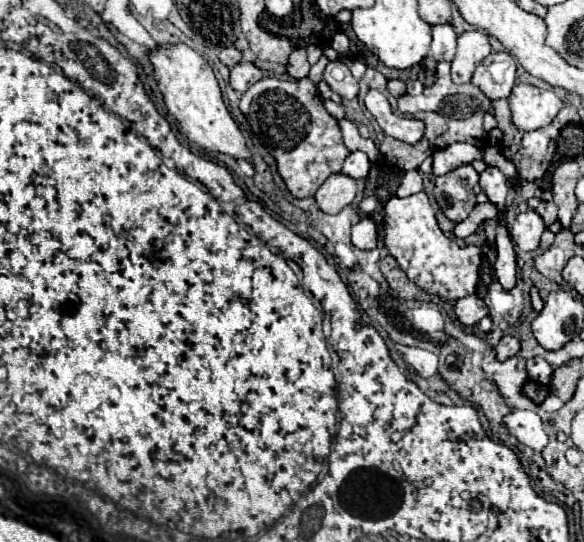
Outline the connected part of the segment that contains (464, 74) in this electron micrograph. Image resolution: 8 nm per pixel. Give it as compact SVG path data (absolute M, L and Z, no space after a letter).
M472 30L472 32L464 32L458 38L458 50L456 50L456 58L452 60L452 80L456 84L462 82L470 82L476 66L492 52L490 42L488 42L488 34Z

